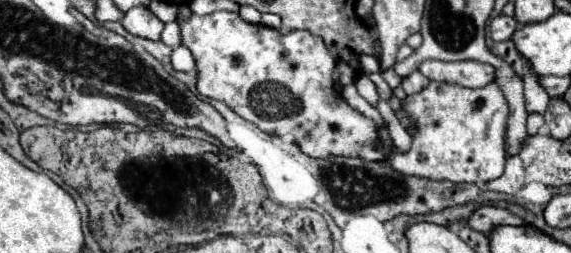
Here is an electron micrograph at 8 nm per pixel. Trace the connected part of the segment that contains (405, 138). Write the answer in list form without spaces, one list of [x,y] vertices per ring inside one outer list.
[[[379,101],[377,111],[379,111],[381,117],[385,119],[385,123],[387,123],[387,127],[389,127],[389,133],[391,133],[393,143],[397,145],[397,149],[399,149],[401,153],[407,153],[409,147],[411,147],[411,135],[401,127],[401,123],[399,123],[399,119],[395,117],[393,109],[389,107],[389,103],[387,103],[387,101]]]

